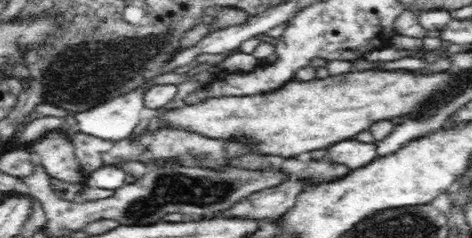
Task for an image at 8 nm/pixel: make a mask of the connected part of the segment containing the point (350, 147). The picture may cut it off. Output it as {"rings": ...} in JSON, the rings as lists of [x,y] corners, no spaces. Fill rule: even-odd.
{"rings":[[[344,140],[330,147],[326,157],[338,164],[345,164],[351,170],[370,164],[377,156],[378,147],[375,143],[368,144],[358,140]]]}

